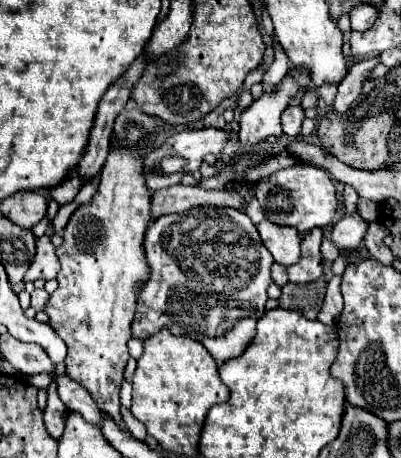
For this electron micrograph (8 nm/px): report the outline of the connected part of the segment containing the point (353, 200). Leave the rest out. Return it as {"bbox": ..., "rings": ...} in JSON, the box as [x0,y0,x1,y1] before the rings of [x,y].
{"bbox":[343,185,359,214],"rings":[[[345,185],[343,193],[343,204],[345,207],[345,214],[351,214],[357,210],[357,202],[359,195],[356,190],[350,186]]]}

